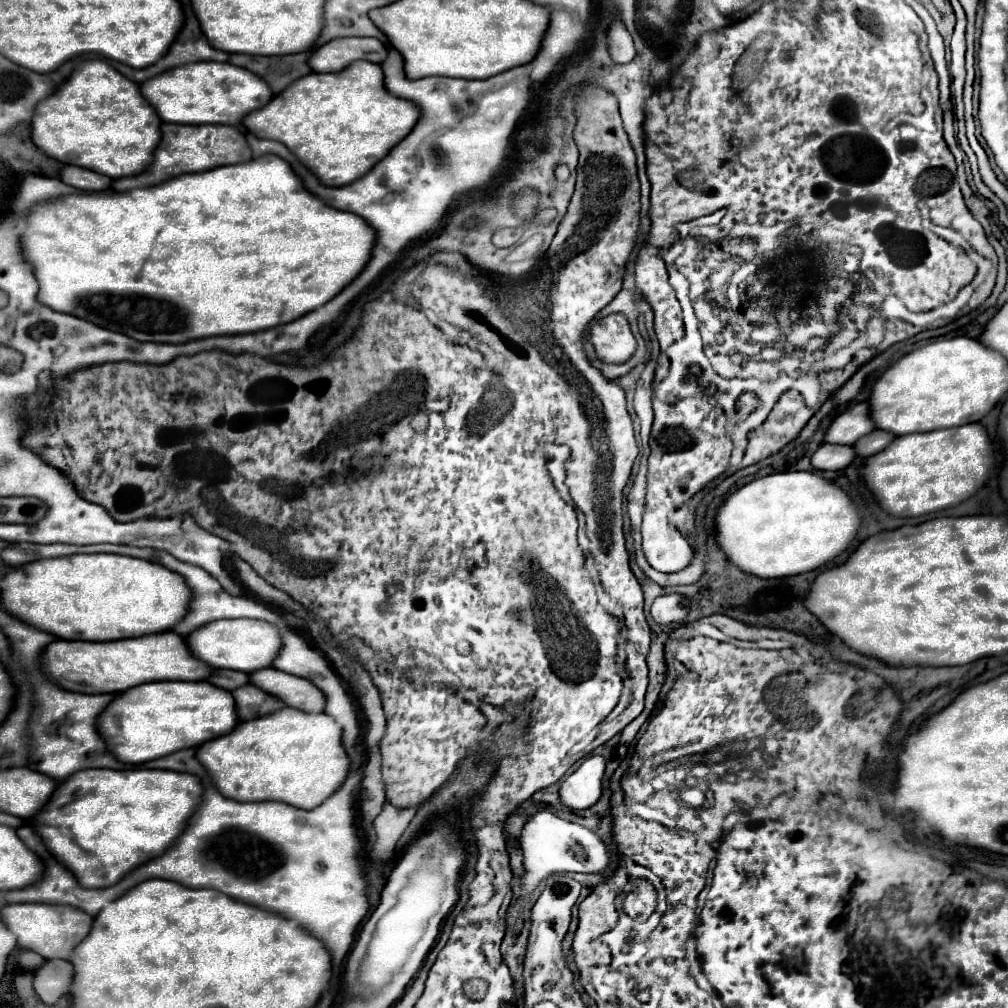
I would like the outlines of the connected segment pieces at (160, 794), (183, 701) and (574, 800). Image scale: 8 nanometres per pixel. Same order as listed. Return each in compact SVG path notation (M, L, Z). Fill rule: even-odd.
M84 769L84 773L76 773L76 777L68 777L68 781L60 783L56 797L52 797L52 805L48 805L36 821L30 821L30 825L44 837L52 855L72 869L80 885L88 889L104 889L116 885L136 867L166 853L178 835L184 833L188 819L196 813L196 807L202 801L202 793L204 787L200 779L190 773L162 769Z
M158 681L120 693L100 715L98 729L108 745L108 751L114 753L116 759L140 765L228 735L234 731L238 721L232 693L206 681Z
M590 755L584 763L562 783L560 799L570 809L588 809L602 795L602 779L606 771L606 759L602 755Z

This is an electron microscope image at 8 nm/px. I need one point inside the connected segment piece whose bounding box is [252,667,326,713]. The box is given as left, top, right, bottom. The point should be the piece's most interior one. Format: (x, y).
(298, 692)

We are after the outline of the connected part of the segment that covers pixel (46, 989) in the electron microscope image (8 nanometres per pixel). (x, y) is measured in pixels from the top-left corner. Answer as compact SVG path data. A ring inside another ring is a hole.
M46 961L34 977L34 989L48 1005L58 1003L60 997L70 993L74 981L74 969L68 961Z

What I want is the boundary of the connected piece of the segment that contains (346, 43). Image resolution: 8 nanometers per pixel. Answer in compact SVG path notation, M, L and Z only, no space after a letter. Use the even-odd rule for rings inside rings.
M342 37L318 47L310 57L310 67L316 73L338 73L350 63L366 59L382 63L388 57L386 47L370 37Z

